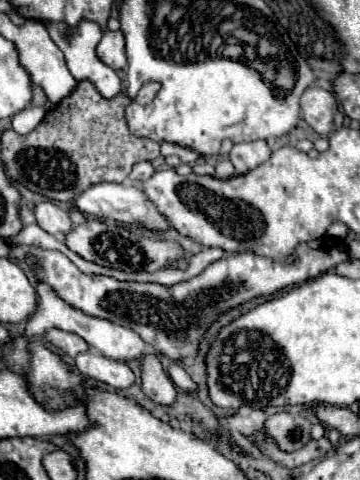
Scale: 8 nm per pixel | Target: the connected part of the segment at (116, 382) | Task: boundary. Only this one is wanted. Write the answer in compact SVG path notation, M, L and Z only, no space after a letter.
M95 351L79 353L75 357L75 365L77 365L77 371L83 377L95 379L95 381L105 383L105 385L109 385L113 389L125 389L125 387L133 385L133 381L135 381L133 371L125 363L103 357L103 355L95 353Z

